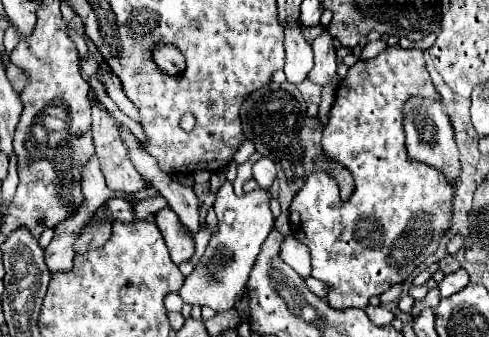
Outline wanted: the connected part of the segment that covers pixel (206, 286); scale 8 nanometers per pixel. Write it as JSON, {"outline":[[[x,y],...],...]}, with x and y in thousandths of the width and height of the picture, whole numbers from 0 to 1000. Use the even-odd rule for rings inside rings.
{"outline":[[[460,540],[444,570],[440,635],[444,635],[444,694],[431,700],[419,754],[411,760],[399,801],[378,825],[366,878],[374,896],[399,908],[427,908],[440,926],[472,920],[481,884],[501,861],[505,819],[521,783],[526,754],[534,748],[534,724],[558,682],[558,635],[550,623],[550,570],[517,564],[497,582],[481,582],[472,540]]]}

